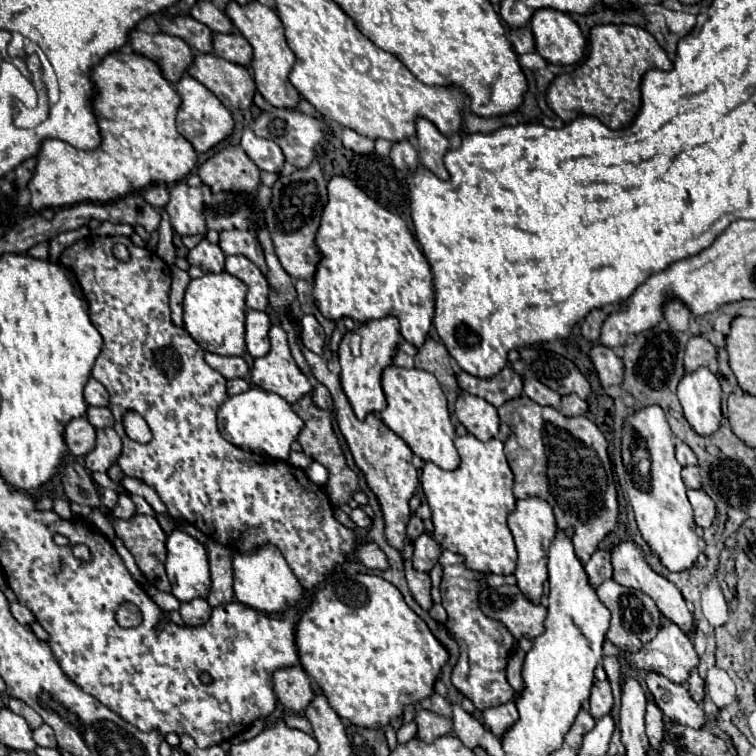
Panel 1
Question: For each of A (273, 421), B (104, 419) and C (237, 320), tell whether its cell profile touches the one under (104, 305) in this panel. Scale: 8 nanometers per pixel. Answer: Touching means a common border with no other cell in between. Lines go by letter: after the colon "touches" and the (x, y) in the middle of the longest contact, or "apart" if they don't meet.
A: touches (234, 444)
B: touches (112, 415)
C: touches (193, 339)

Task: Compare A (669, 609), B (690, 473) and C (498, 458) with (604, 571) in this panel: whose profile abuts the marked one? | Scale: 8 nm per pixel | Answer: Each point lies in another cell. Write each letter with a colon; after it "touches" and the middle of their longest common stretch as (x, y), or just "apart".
A: touches (611, 562)
B: apart
C: apart

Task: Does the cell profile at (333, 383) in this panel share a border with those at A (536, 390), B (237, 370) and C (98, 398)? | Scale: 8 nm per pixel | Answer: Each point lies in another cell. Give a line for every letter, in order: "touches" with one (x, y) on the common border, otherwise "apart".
A: apart
B: apart
C: apart

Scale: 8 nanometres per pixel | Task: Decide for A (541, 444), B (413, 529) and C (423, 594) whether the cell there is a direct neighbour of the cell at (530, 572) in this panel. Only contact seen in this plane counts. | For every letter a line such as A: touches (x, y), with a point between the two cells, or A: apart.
A: touches (547, 502)
B: apart
C: apart

